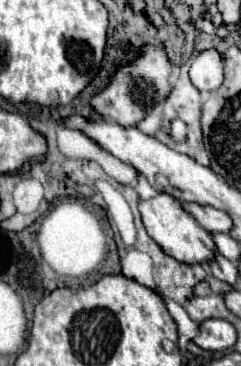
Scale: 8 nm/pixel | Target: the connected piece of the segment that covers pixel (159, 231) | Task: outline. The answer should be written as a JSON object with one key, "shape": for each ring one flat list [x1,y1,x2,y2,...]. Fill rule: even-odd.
{"shape":[[157,194,149,200,139,202,139,212,143,216,143,224,147,228,147,234,173,258,185,264,205,264,213,260,215,256,215,244,211,240,211,234,203,230,195,218,181,206,181,202,169,194]]}

